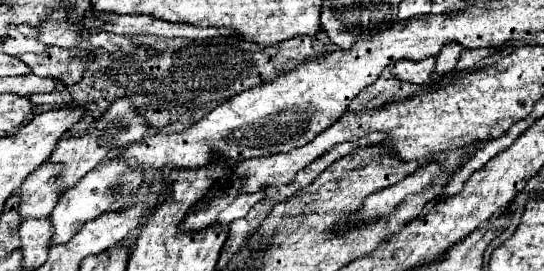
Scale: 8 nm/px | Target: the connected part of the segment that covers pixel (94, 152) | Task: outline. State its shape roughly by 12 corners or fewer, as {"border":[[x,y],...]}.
{"border":[[118,98],[78,138],[62,138],[50,162],[74,186],[112,150],[138,142],[148,124]]}

